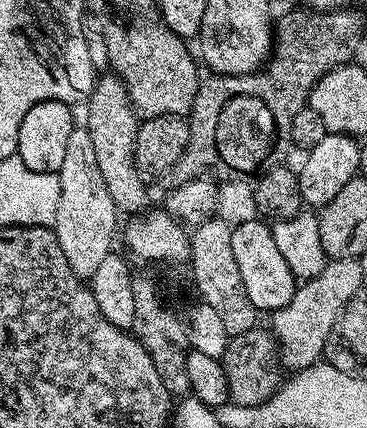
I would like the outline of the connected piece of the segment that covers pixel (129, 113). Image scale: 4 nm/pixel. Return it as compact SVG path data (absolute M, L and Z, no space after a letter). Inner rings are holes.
M107 71L96 76L95 86L85 102L85 108L85 127L89 131L89 139L93 139L93 151L97 151L97 167L101 167L105 187L109 187L109 195L113 195L116 210L123 212L124 209L127 215L143 213L149 205L146 185L148 182L135 166L135 133L139 130L141 121L131 105L129 91L118 73Z

